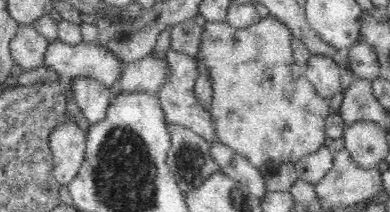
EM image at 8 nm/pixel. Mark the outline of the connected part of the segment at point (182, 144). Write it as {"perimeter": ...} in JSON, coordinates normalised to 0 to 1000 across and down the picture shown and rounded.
{"perimeter":[[[431,585],[438,684],[426,769],[469,915],[518,873],[564,783],[538,736],[538,689],[510,632],[459,585]]]}

